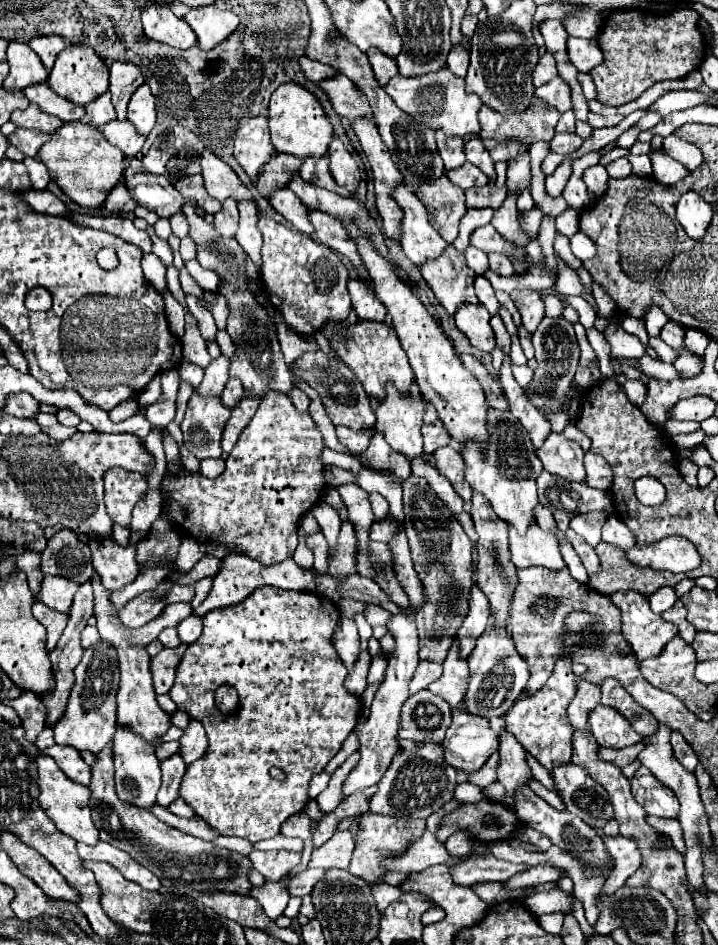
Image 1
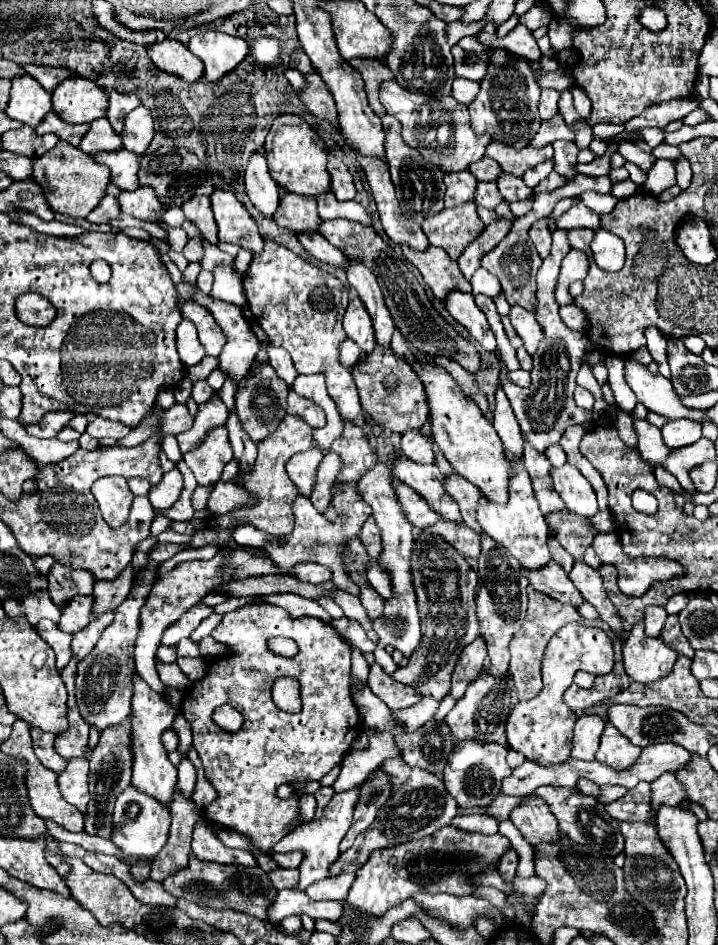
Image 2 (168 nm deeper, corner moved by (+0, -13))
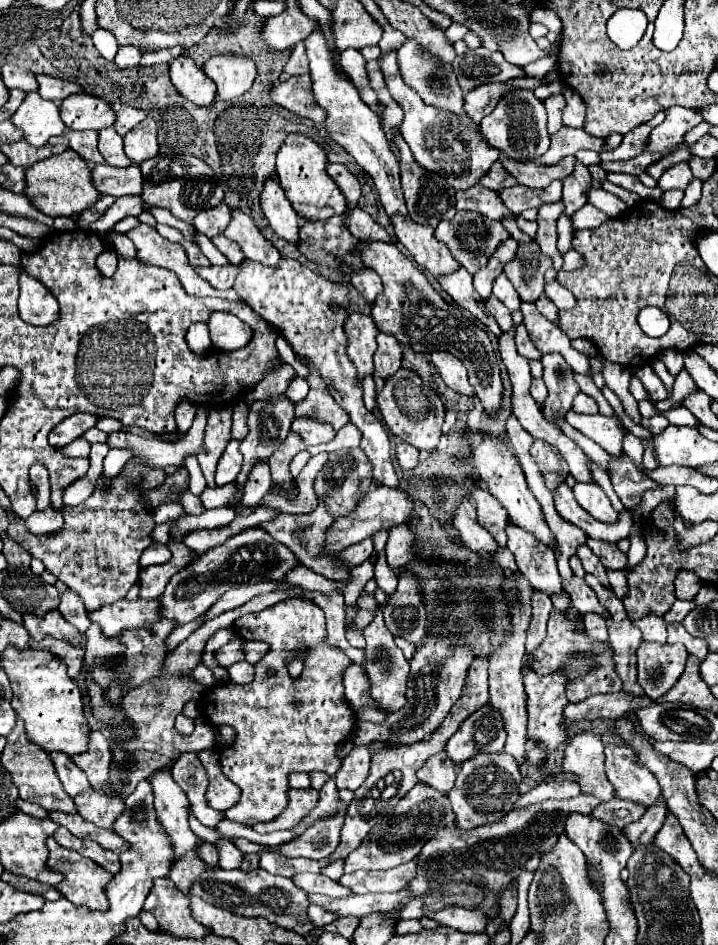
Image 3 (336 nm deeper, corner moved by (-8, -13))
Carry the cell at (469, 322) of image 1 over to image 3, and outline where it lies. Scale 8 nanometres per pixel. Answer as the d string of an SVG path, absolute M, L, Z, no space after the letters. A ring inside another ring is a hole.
M459 268L459 270L453 272L453 274L441 276L441 278L439 278L439 284L441 284L441 288L453 298L455 304L459 304L461 308L469 310L489 332L493 332L493 334L499 338L501 328L497 326L495 318L487 312L485 302L483 302L481 296L475 292L473 282L471 282L471 274L469 274L465 268Z

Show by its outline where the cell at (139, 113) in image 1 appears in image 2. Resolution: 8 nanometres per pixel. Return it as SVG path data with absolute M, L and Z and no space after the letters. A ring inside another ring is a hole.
M137 106L135 110L131 110L131 114L127 114L121 138L123 148L137 156L141 156L147 150L149 142L153 140L153 118L145 106Z

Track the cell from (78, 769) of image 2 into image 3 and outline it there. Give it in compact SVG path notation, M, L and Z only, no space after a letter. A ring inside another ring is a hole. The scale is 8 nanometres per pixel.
M89 788L81 794L77 794L75 798L75 806L79 810L79 814L99 826L99 828L113 828L113 818L117 818L117 814L123 812L123 802L117 798L111 798L109 794Z

